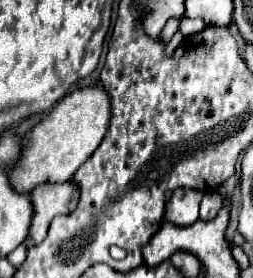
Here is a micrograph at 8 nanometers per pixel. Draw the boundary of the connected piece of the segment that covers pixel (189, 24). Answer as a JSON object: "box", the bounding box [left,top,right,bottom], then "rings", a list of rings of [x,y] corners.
{"box":[180,18,204,36],"rings":[[[182,18],[180,20],[180,32],[182,36],[192,36],[192,34],[198,34],[200,30],[204,30],[204,22],[200,18]]]}

